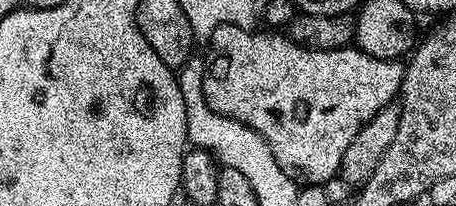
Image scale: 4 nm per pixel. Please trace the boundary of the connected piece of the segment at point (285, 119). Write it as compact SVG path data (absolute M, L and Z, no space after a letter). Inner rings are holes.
M224 23L216 27L209 35L207 46L213 50L213 60L208 60L203 81L203 93L207 105L211 105L211 109L215 109L223 117L231 117L244 127L255 129L255 133L259 133L259 137L263 137L263 141L271 145L271 153L275 153L275 161L279 161L279 169L283 169L283 173L287 173L290 177L302 175L305 178L304 182L309 185L324 185L340 172L343 153L347 153L347 145L355 141L355 133L359 133L359 129L363 129L363 125L367 125L367 121L371 121L371 117L375 117L379 109L390 106L398 98L401 82L405 76L405 63L396 59L380 60L378 57L368 56L367 53L353 45L330 51L312 51L289 38L288 34L278 33L273 29L257 30L239 27L235 23Z

